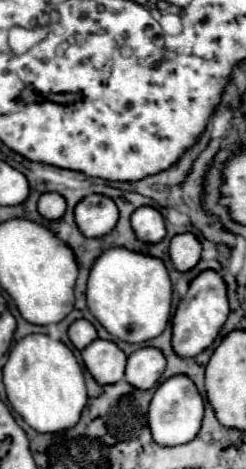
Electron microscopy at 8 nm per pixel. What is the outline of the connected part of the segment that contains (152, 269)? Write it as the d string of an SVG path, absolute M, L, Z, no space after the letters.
M126 247L108 249L100 255L100 261L96 261L90 271L86 301L90 313L114 337L128 343L150 341L166 329L170 319L172 283L168 269L160 257Z

